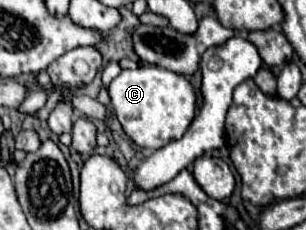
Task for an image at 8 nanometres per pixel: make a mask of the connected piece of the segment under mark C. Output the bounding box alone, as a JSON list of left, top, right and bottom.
[109,64,197,150]

